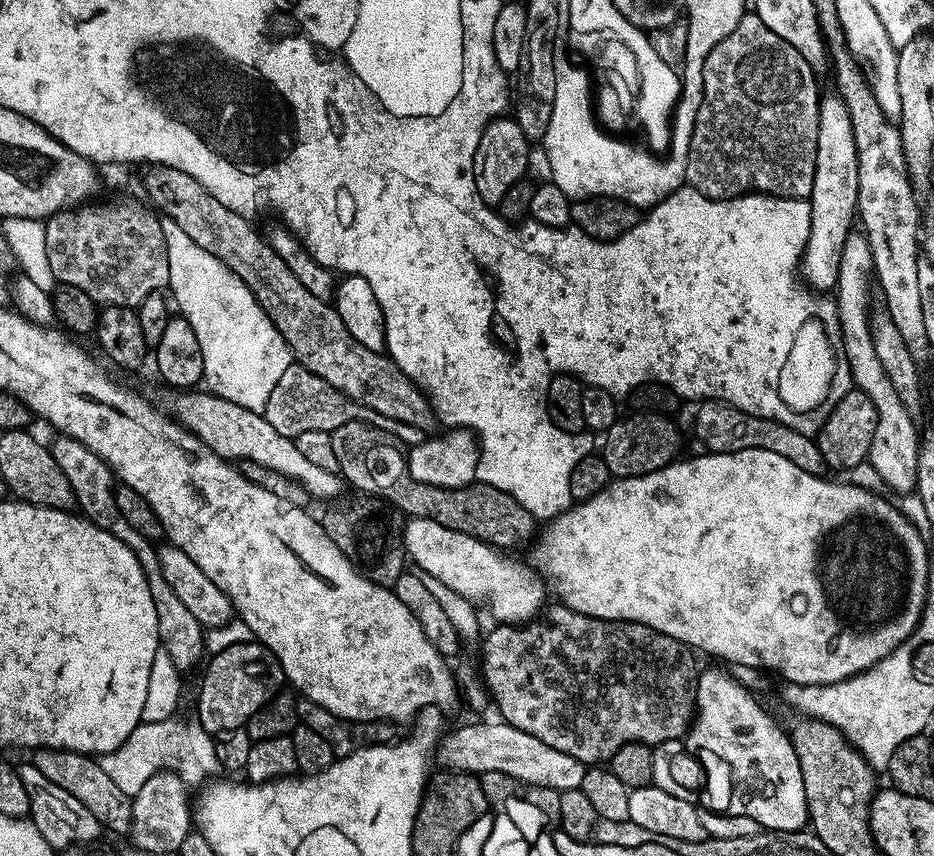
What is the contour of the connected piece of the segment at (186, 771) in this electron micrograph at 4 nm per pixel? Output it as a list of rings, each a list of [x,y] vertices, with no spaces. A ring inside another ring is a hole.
[[[173,718],[166,722],[152,722],[150,724],[140,723],[138,727],[118,746],[118,750],[107,752],[99,757],[99,764],[106,775],[118,785],[118,790],[128,797],[134,797],[155,772],[171,770],[179,772],[185,784],[195,786],[203,785],[211,772],[221,771],[218,762],[218,754],[214,750],[213,733],[207,732],[199,722],[183,724],[180,718]],[[205,779],[205,780],[204,780]],[[204,780],[204,781],[203,781]]]

